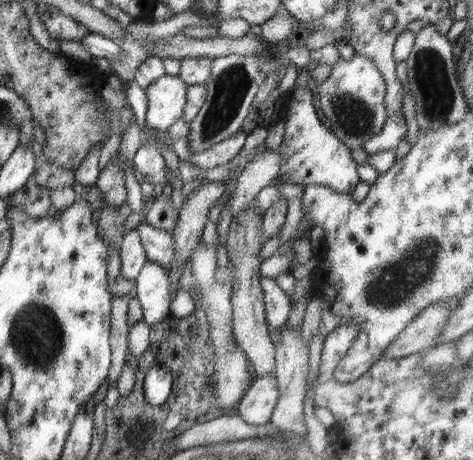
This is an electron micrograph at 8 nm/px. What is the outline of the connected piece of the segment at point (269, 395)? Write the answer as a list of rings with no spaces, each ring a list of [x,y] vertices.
[[[274,375],[257,376],[237,404],[234,413],[249,425],[267,425],[271,422],[277,400],[279,390]]]

